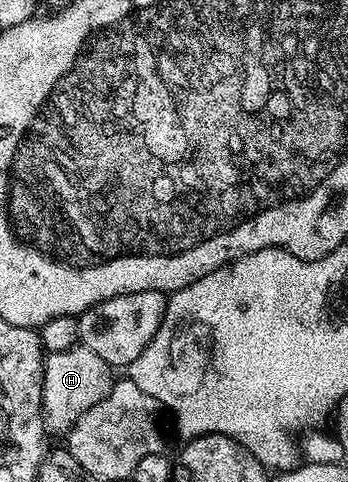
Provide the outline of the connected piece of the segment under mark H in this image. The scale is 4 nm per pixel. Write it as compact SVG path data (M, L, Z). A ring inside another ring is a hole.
M75 346L68 350L49 353L42 366L42 418L51 433L69 433L71 426L100 398L108 394L112 383L112 369L92 350Z

